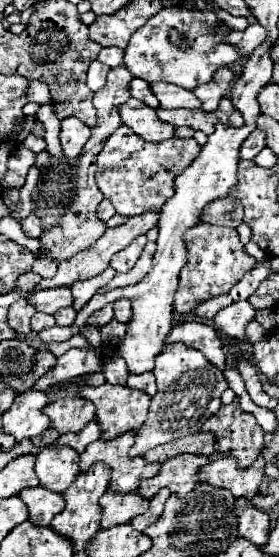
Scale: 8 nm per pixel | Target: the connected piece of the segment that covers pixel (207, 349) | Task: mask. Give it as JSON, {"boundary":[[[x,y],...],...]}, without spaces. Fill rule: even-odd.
{"boundary":[[[198,321],[180,323],[180,325],[172,327],[172,331],[166,339],[166,343],[176,343],[176,341],[202,351],[210,363],[214,363],[218,369],[224,371],[226,353],[222,349],[222,339],[218,337],[218,331],[212,325],[204,325]]]}

